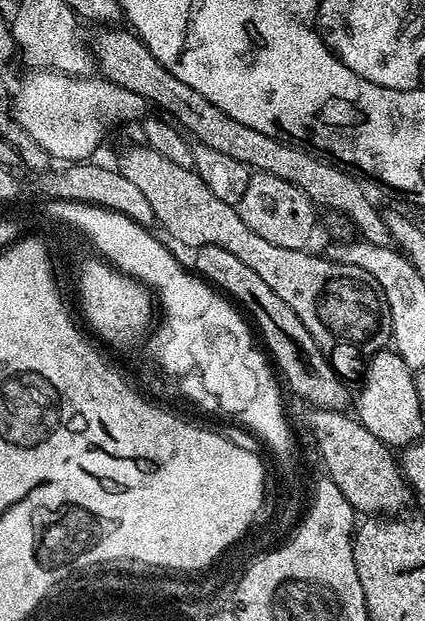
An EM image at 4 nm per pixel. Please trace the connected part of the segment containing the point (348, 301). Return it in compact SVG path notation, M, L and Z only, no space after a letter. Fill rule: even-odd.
M146 143L138 144L124 151L123 158L117 162L117 168L121 175L125 175L125 179L130 179L140 188L145 199L149 199L156 222L160 226L163 224L167 237L181 239L181 243L189 243L193 247L216 245L225 247L225 251L233 251L233 255L237 255L241 263L245 263L252 271L257 271L257 275L261 275L261 279L265 279L265 283L269 283L269 287L273 287L273 291L277 291L277 295L281 295L281 299L285 299L285 303L293 307L297 319L301 319L301 323L309 327L309 335L313 335L323 353L331 355L334 354L334 349L340 349L343 353L363 352L364 358L370 359L375 354L384 352L386 345L383 344L392 340L391 318L383 289L375 282L373 275L369 275L369 271L356 265L348 265L346 261L336 261L330 256L318 257L315 253L309 253L306 248L290 250L288 247L277 247L276 244L269 243L241 219L236 206L217 199L194 168L181 167Z

